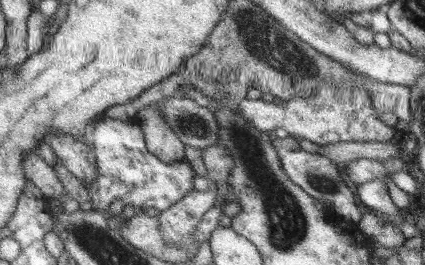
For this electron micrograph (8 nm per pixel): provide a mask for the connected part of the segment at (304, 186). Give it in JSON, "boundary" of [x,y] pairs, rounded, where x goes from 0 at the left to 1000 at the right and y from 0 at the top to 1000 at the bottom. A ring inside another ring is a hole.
{"boundary":[[[654,558],[649,566],[649,589],[659,604],[659,642],[678,672],[678,687],[696,694],[706,717],[715,717],[720,732],[729,732],[739,755],[781,770],[781,800],[800,830],[842,845],[842,830],[852,815],[852,792],[842,777],[833,709],[814,687],[805,642],[786,611],[776,611],[776,604],[767,604],[758,589],[744,589],[744,581],[725,581],[725,574],[711,574],[711,566],[706,574],[692,574],[692,566],[673,566],[673,558]]]}

